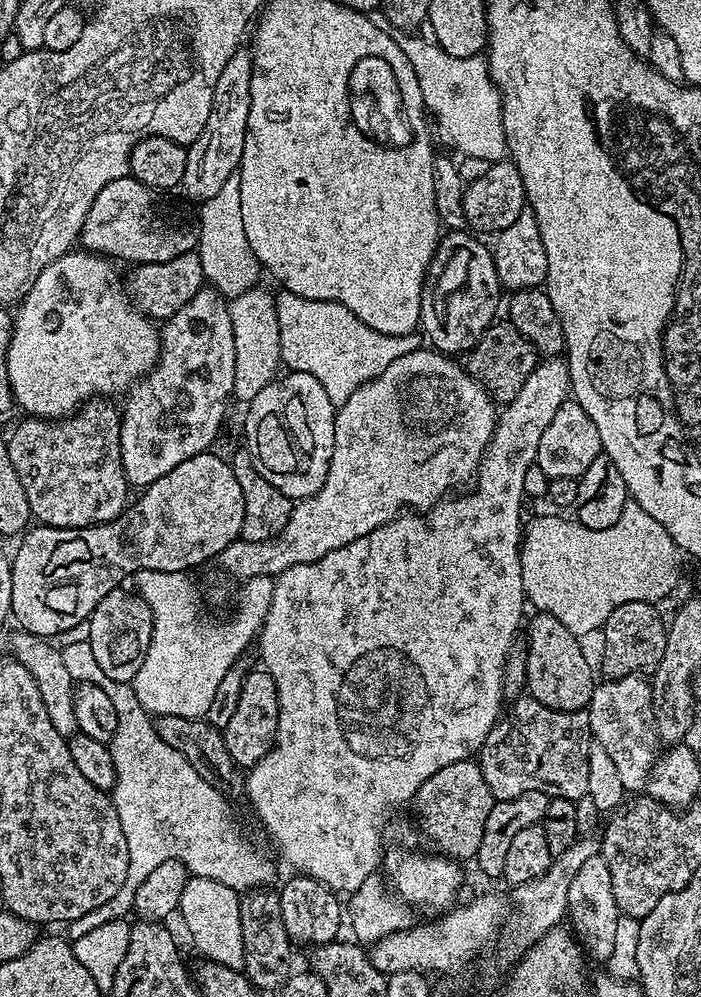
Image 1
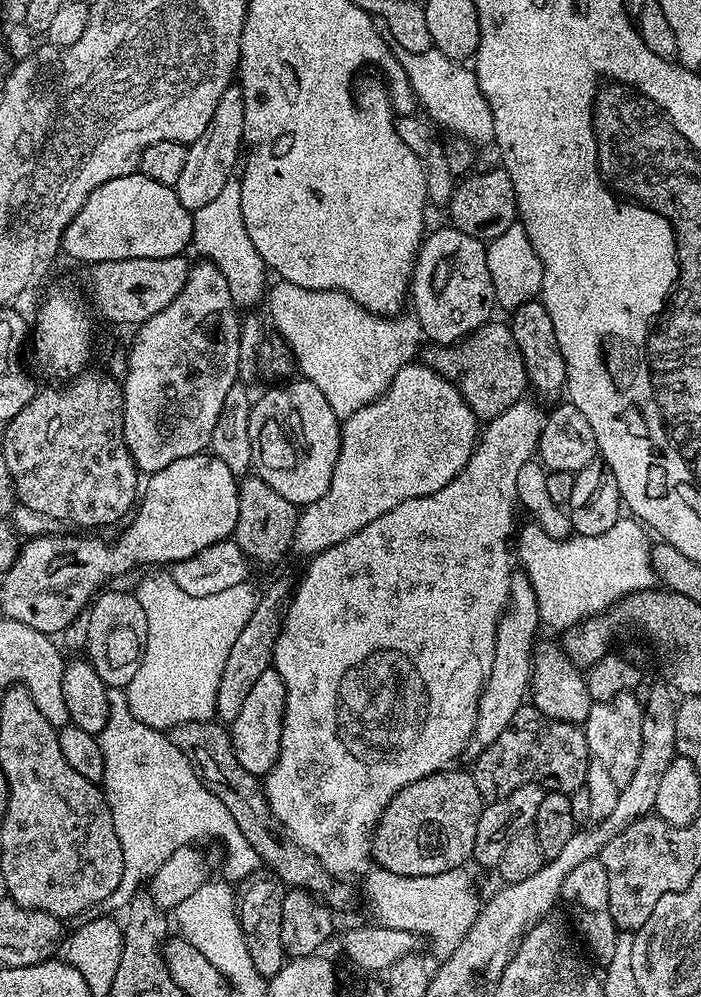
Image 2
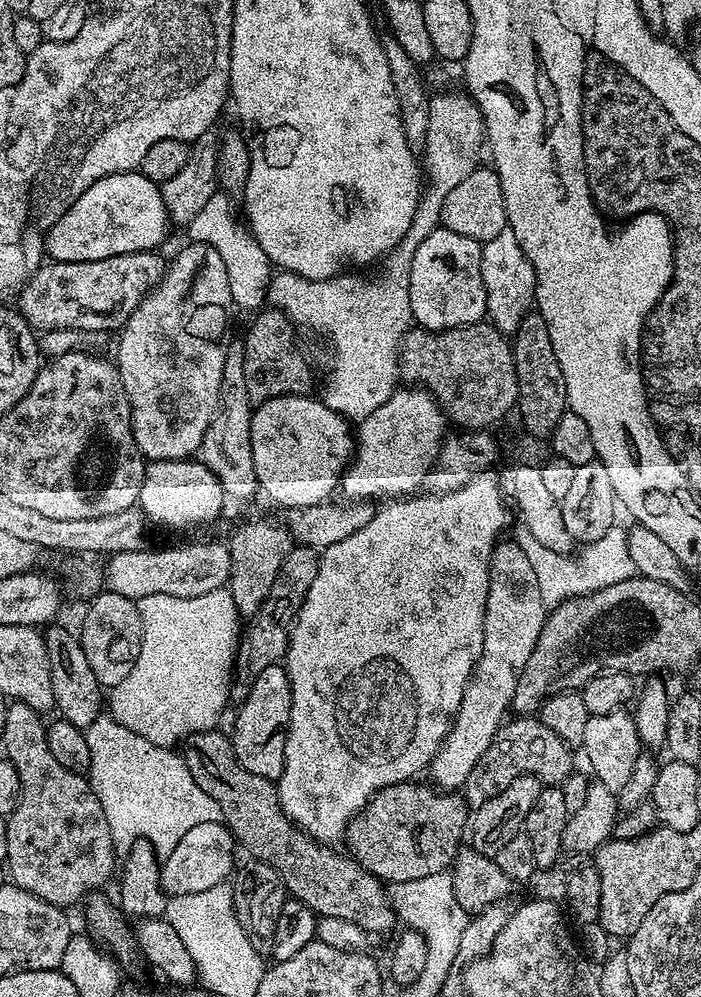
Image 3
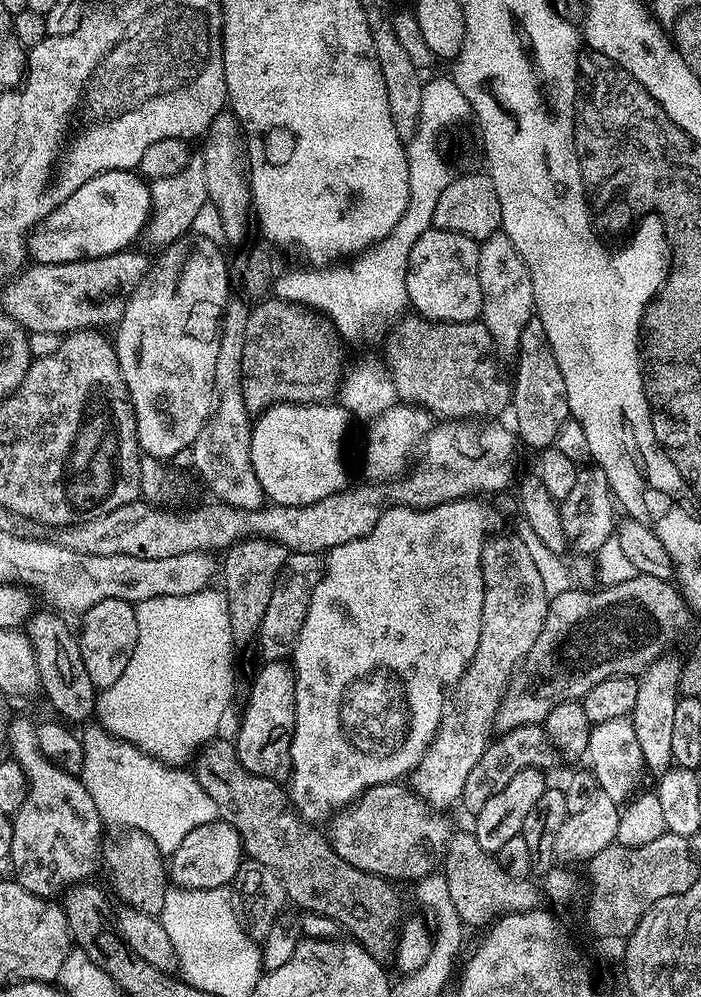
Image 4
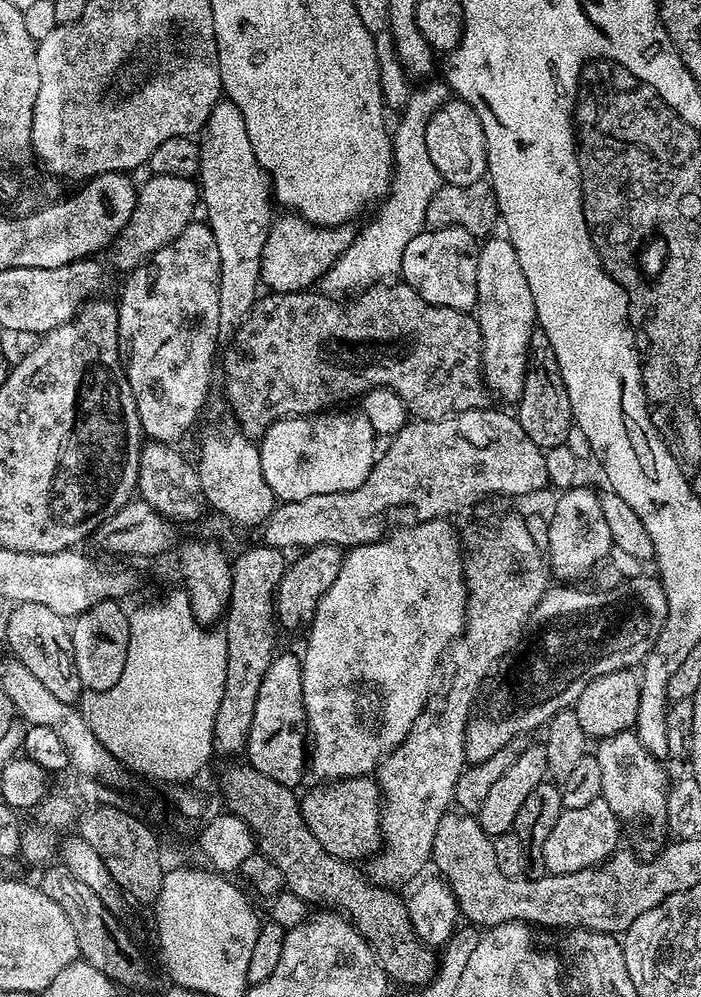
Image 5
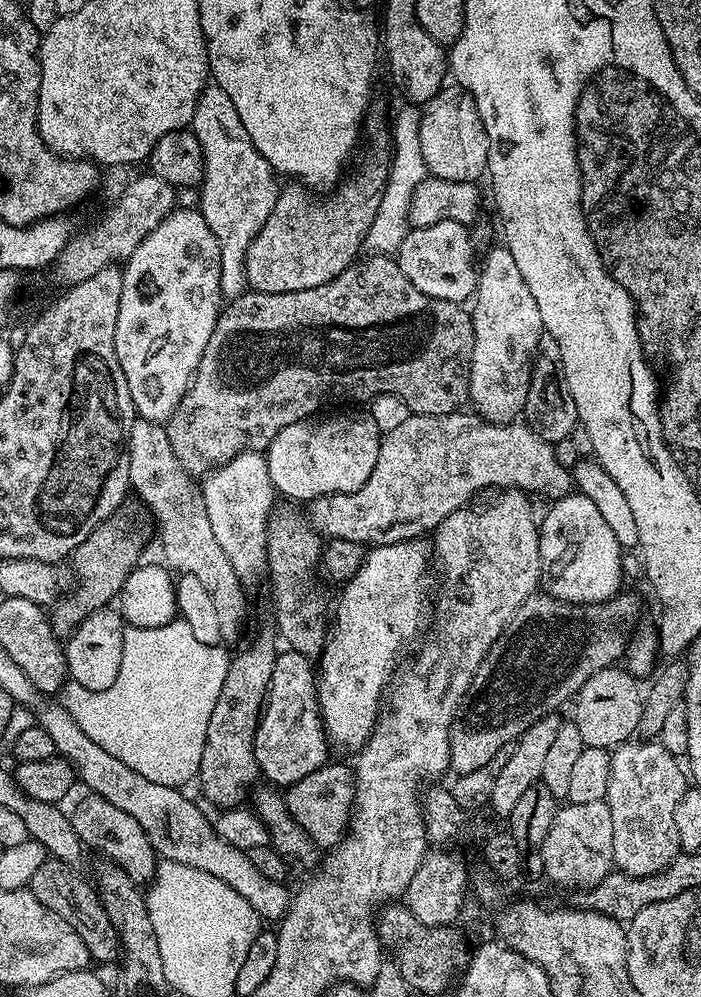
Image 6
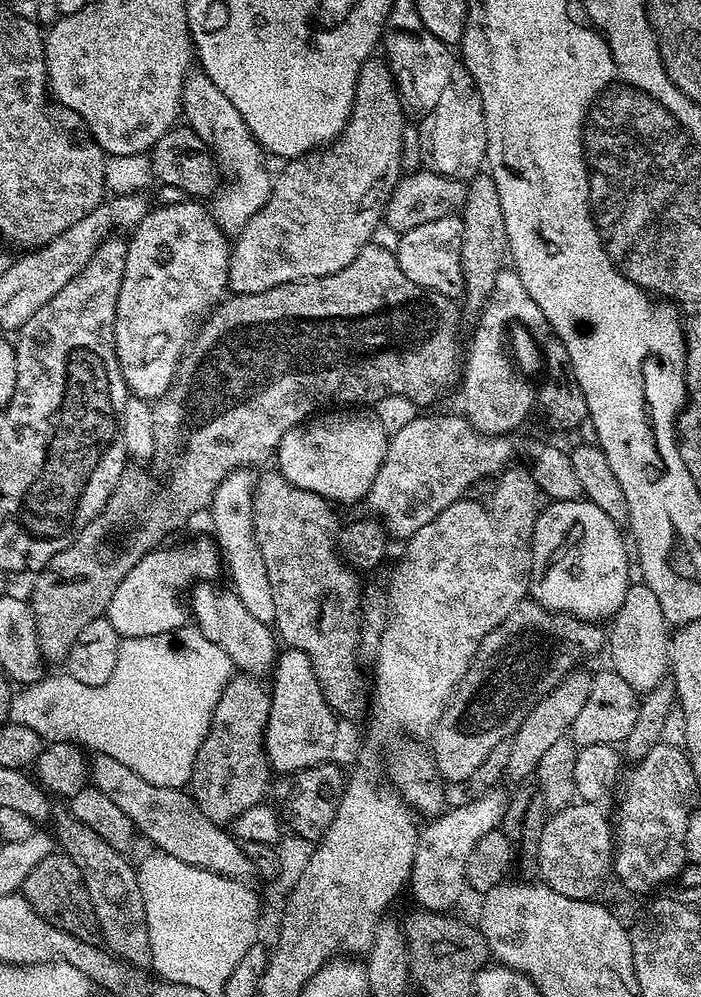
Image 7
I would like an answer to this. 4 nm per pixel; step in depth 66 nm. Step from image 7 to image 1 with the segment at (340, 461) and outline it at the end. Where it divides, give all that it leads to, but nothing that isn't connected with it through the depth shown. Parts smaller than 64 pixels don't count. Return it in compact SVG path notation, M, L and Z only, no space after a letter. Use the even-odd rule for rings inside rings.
M288 372L262 386L262 391L253 400L247 401L248 413L244 416L244 436L248 439L246 450L256 463L256 468L270 482L270 486L278 486L282 494L289 496L294 502L313 496L326 482L326 474L330 470L330 458L334 454L334 418L336 408L330 402L326 390L322 390L322 382L310 374Z

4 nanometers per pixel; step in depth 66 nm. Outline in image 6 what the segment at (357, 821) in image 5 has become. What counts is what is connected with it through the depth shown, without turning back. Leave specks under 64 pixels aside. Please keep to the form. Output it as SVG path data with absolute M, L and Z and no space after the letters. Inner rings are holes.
M329 762L314 774L306 774L302 782L294 782L284 792L284 801L298 826L306 830L317 849L331 850L344 839L349 823L352 819L352 810L356 803L356 781L351 767L344 764Z

